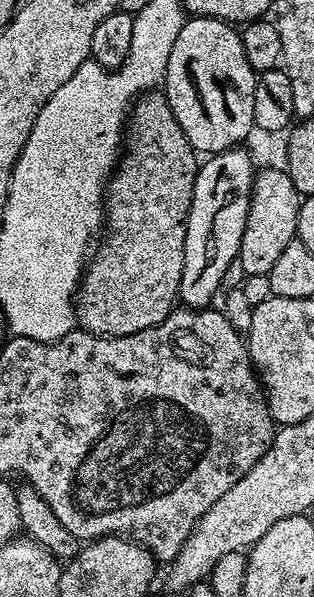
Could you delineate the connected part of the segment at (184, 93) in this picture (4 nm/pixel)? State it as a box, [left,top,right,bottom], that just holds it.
[163,18,258,156]

